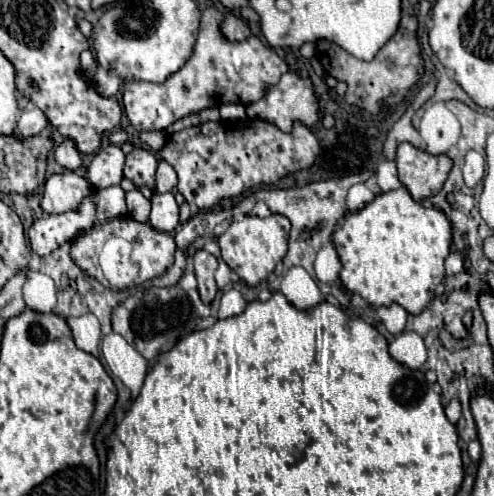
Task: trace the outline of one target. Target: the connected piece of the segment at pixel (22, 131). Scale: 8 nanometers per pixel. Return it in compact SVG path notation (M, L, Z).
M33 108L33 110L25 110L19 120L17 120L17 126L13 130L11 136L19 138L19 140L25 140L25 138L31 138L31 136L37 136L41 134L43 128L47 128L49 122L45 120L45 114L41 114L39 108Z

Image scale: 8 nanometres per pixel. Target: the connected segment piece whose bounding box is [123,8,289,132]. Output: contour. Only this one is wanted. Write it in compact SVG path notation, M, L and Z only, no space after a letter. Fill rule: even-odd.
M207 8L203 12L193 56L163 84L125 80L123 110L135 130L165 130L169 124L187 114L195 114L209 106L221 106L225 102L243 106L251 104L263 96L269 84L277 84L281 74L287 72L287 62L259 38L249 36L243 42L227 42L219 32L221 18L223 14L217 8Z

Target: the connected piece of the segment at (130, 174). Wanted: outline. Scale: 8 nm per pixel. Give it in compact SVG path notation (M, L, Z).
M135 148L131 154L125 158L125 178L129 178L137 188L147 186L155 190L155 172L157 172L157 156L151 150L145 148Z

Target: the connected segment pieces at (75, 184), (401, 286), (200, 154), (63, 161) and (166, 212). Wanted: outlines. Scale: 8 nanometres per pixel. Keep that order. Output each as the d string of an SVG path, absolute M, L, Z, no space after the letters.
M75 172L53 174L45 182L41 208L45 214L65 212L65 210L77 208L81 198L85 198L91 192L93 192L91 184L85 178L77 176Z
M401 186L391 192L383 192L375 196L373 202L365 204L355 212L347 212L343 224L333 232L333 244L337 246L341 258L341 284L359 294L371 306L389 306L393 302L401 304L409 314L419 314L431 300L435 288L445 278L445 258L449 254L451 244L451 222L437 208L423 208L415 202L407 188Z
M219 120L219 122L203 122L199 126L191 126L187 130L171 134L159 154L165 162L169 162L175 168L179 176L177 190L185 196L185 200L189 204L195 204L199 210L211 210L223 198L239 196L249 188L273 184L289 172L309 168L319 154L319 142L313 136L313 132L303 124L295 124L293 132L283 134L275 124L269 124L265 120L237 120L237 122Z
M63 140L57 148L55 148L55 162L67 170L77 170L83 162L81 154L77 152L75 144L71 140Z
M171 192L153 194L151 198L151 216L149 224L161 232L173 232L179 226L179 206Z

